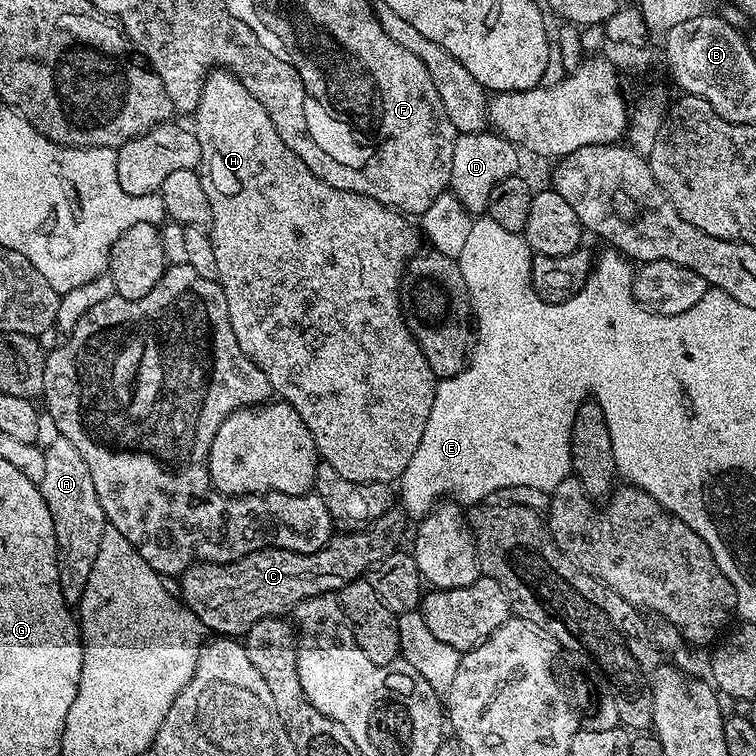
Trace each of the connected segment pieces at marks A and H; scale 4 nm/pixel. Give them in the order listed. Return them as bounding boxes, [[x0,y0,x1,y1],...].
[[38,435,106,606],[194,70,438,482]]

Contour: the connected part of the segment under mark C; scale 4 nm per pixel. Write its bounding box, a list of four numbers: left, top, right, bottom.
[179,510,404,638]

